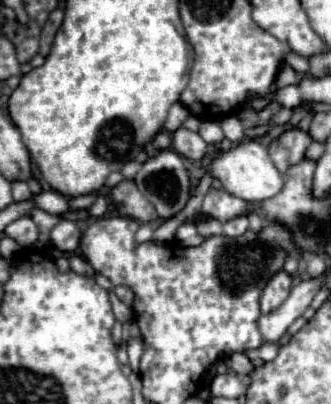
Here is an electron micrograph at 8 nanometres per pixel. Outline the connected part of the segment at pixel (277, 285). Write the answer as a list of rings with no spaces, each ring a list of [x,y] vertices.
[[[278,272],[264,288],[262,298],[260,298],[260,306],[262,306],[262,314],[266,312],[274,312],[274,308],[278,308],[286,296],[290,294],[290,286],[292,286],[292,278],[286,272]]]

